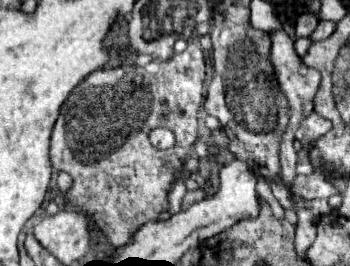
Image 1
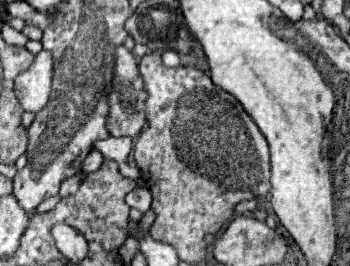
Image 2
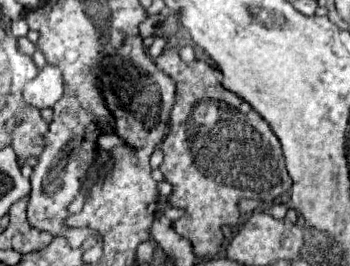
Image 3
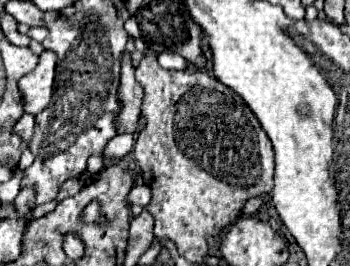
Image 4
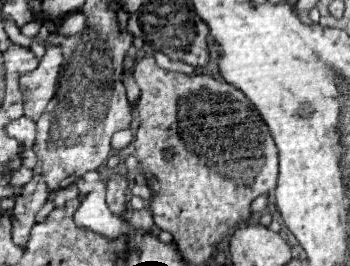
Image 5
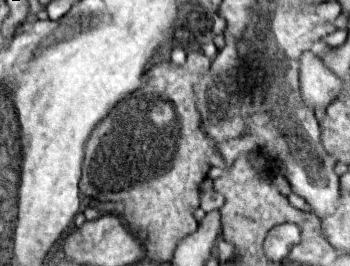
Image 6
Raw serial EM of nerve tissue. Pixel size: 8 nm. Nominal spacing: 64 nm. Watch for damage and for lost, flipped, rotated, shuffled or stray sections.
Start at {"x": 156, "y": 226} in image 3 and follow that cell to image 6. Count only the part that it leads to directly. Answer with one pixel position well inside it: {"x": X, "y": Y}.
{"x": 188, "y": 262}

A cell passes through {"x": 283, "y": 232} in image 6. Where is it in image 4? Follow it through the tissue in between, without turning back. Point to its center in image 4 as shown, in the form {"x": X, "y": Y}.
{"x": 74, "y": 249}

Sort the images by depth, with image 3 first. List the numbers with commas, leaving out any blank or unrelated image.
3, 6, 2, 4, 5, 1

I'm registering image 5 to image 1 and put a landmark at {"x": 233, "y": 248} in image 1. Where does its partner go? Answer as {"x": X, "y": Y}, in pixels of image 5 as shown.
{"x": 93, "y": 257}

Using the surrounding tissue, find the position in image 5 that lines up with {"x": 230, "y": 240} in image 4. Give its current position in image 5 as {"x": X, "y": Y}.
{"x": 230, "y": 240}

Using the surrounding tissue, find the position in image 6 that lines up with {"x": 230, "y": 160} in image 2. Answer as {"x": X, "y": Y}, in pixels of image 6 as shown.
{"x": 119, "y": 160}

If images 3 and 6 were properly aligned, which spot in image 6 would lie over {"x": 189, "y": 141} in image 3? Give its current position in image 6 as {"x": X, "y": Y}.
{"x": 179, "y": 140}

